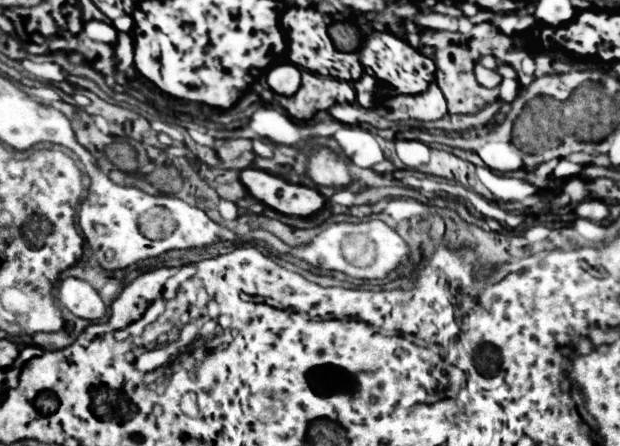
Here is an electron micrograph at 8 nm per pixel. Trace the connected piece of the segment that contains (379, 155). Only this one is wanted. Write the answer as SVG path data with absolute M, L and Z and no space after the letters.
M342 126L334 138L338 140L342 152L360 168L372 168L374 164L386 160L376 136L360 126Z

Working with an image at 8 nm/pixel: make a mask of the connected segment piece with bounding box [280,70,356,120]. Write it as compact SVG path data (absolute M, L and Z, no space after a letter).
M302 70L302 84L296 94L280 100L280 106L296 120L310 120L318 110L328 110L338 102L354 102L356 92L350 82L336 78L320 78Z

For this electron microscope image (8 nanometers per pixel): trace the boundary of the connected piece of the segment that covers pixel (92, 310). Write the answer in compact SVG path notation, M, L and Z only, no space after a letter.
M64 278L60 282L60 288L58 288L58 298L60 302L76 316L80 318L86 318L86 320L98 320L106 314L106 306L104 302L100 300L98 292L86 282L86 280L80 280L80 278Z

